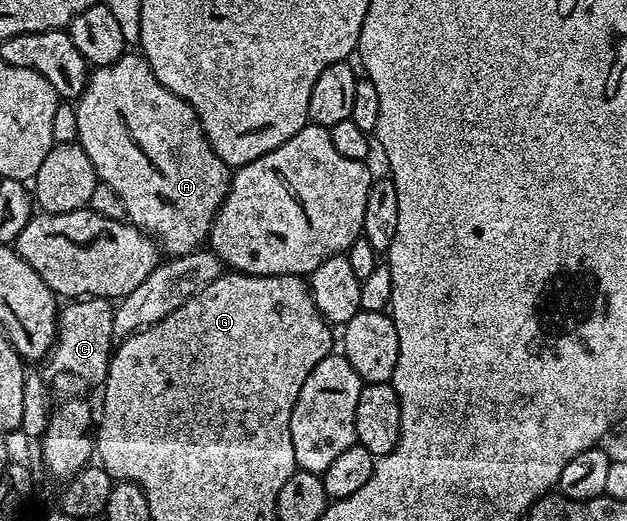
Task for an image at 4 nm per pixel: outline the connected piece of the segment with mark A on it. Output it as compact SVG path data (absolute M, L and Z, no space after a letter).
M124 53L113 64L98 66L90 72L85 91L73 105L77 117L77 143L85 151L85 155L89 155L89 163L93 163L96 178L102 184L113 187L113 191L117 191L117 195L120 196L123 204L126 220L142 229L150 237L155 238L164 254L180 257L200 248L210 238L211 225L219 214L219 208L223 205L223 200L227 197L227 191L231 187L232 170L224 165L222 159L217 155L217 151L213 151L213 147L201 127L197 111L193 111L193 107L189 107L189 103L185 103L185 99L173 95L173 91L169 91L169 87L161 84L153 75L152 68L149 67L142 54L130 53Z

